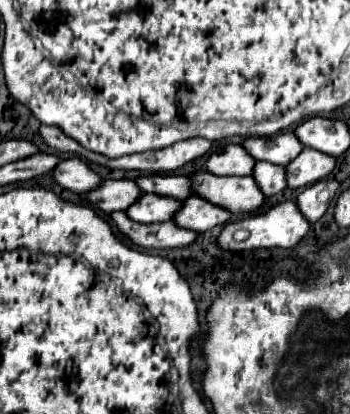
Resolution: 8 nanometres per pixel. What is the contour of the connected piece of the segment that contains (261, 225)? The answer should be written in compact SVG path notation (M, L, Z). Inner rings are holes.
M281 201L277 205L273 205L271 209L267 209L265 213L255 213L255 215L247 215L243 219L231 221L227 225L223 225L223 231L217 237L217 245L225 251L247 251L247 249L259 249L259 247L295 247L303 235L309 231L309 221L305 221L305 217L301 213L297 213L297 205L293 201ZM237 229L245 229L249 235L243 241L235 239L235 231Z

